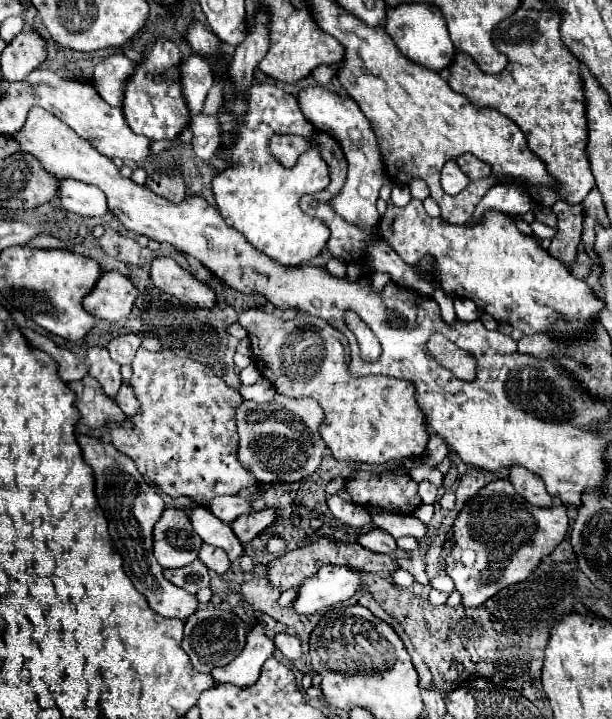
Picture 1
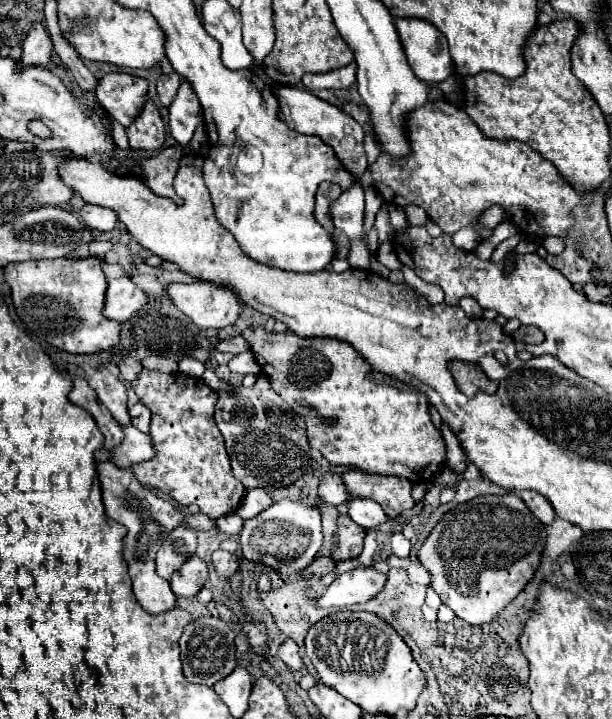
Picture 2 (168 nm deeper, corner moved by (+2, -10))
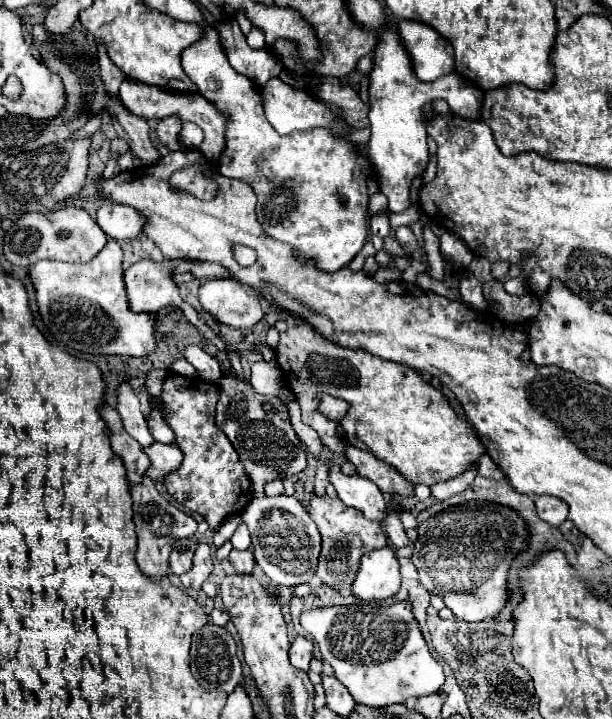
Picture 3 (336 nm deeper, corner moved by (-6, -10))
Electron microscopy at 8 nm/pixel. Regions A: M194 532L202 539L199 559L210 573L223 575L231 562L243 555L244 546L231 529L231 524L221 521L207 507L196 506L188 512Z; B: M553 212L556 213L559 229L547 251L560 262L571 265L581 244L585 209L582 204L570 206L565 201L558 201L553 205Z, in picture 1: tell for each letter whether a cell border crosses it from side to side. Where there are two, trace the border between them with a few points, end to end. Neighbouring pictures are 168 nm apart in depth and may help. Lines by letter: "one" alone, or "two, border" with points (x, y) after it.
A: two, border (203, 543), (219, 547), (231, 561)
B: one

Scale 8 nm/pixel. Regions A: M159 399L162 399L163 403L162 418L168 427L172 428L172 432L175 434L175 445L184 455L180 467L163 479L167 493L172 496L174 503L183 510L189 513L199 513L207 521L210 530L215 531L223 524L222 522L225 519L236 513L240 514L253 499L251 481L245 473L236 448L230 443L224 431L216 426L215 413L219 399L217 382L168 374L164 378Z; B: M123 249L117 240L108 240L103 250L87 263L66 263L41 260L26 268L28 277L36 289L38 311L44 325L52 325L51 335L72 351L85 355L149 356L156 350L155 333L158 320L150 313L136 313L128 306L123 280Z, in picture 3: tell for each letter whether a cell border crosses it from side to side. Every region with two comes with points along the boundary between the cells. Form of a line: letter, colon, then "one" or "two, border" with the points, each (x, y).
A: one
B: one

